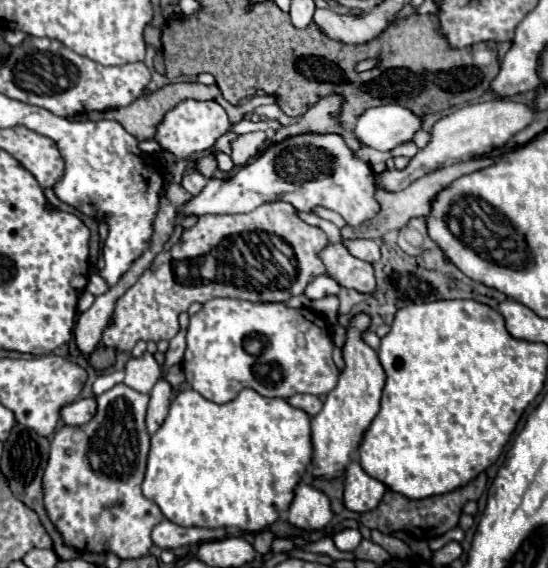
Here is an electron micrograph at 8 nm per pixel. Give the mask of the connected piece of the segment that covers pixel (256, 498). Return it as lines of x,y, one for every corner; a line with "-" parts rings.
186,389
172,401
166,421
152,437
142,491
160,507
164,517
176,525
262,531
288,509
292,491
310,461
310,417
302,409
292,407
286,399
268,399
252,389
244,389
234,401
218,405
200,397
194,389

